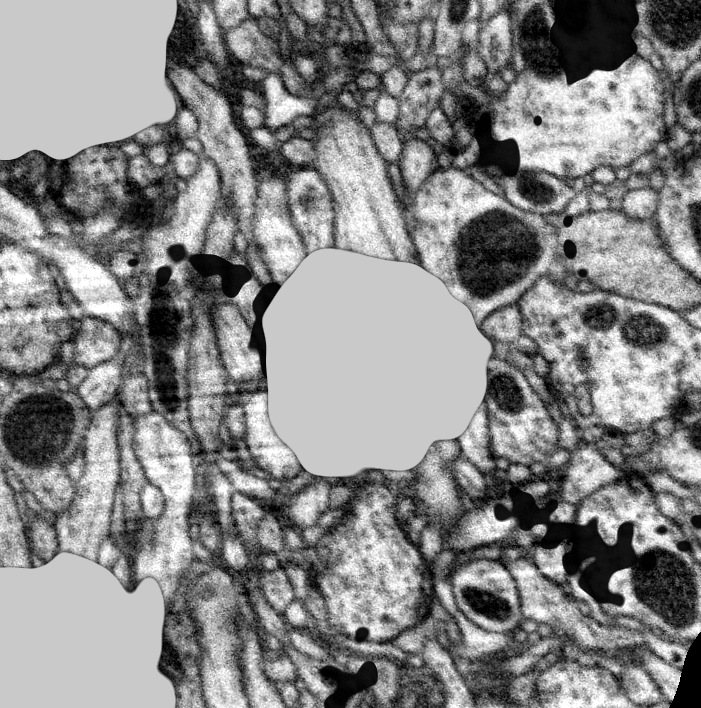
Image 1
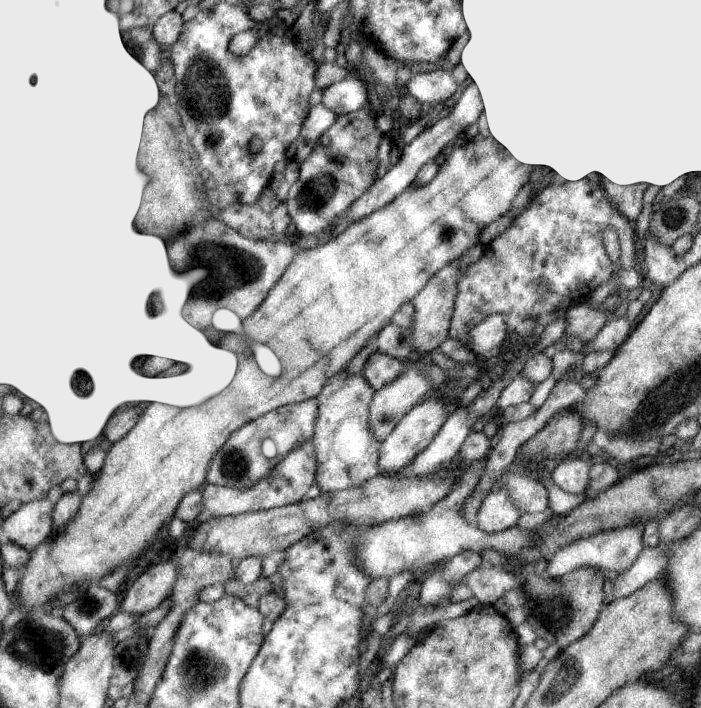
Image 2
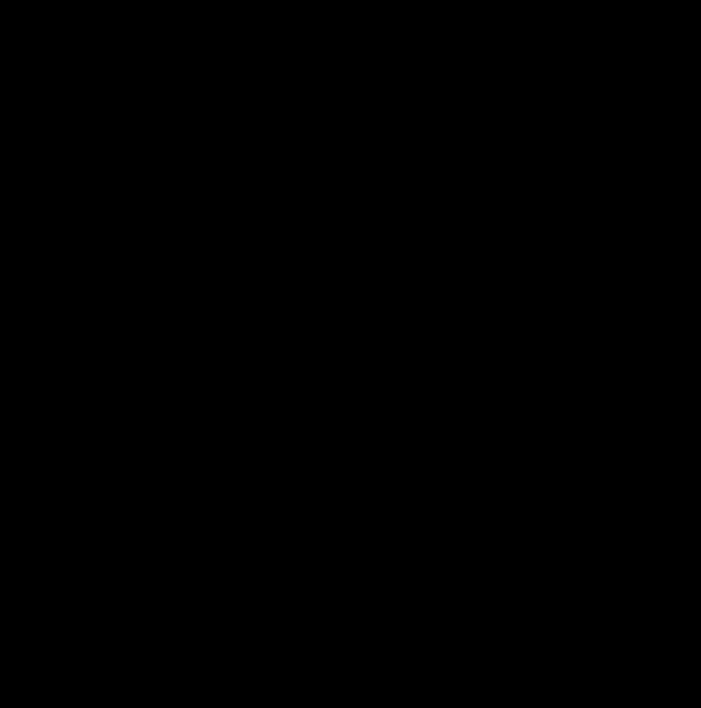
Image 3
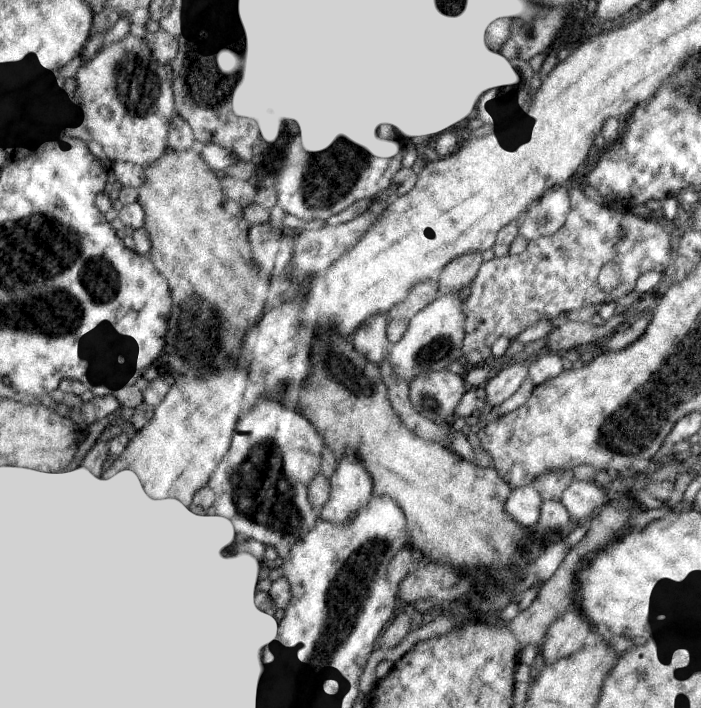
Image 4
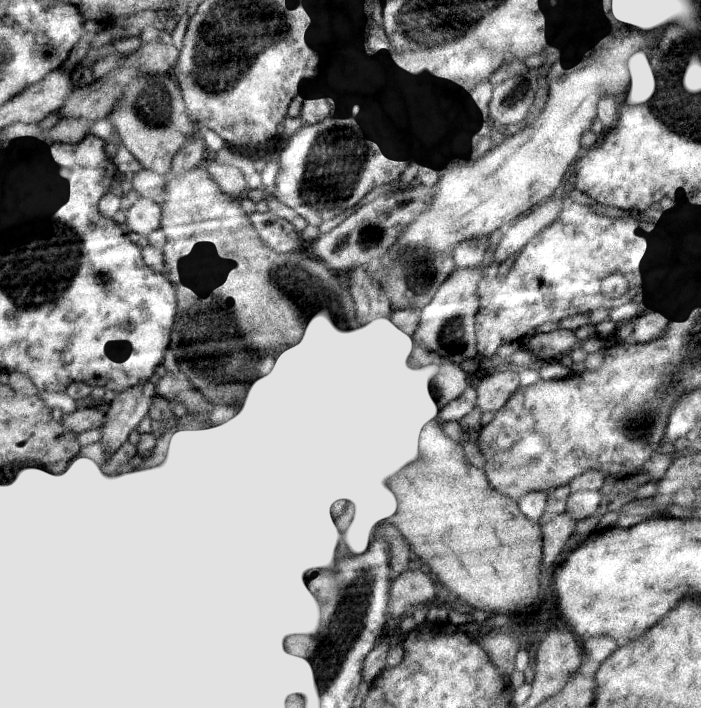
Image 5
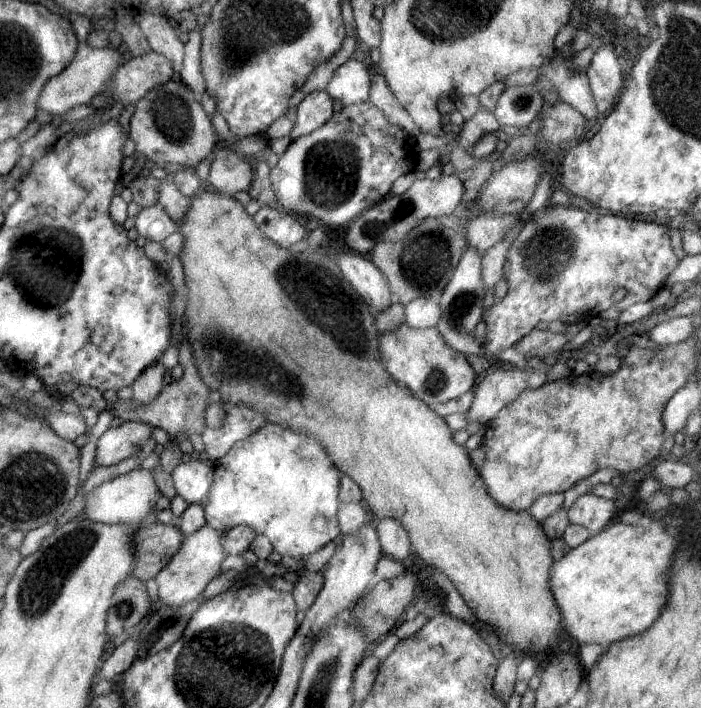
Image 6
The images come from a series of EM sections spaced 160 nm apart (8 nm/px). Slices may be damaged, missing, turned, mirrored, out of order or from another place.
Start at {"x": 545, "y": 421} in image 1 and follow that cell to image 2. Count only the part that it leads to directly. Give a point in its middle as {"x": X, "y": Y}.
{"x": 343, "y": 165}

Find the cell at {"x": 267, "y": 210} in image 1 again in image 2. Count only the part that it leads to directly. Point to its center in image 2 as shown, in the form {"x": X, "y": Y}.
{"x": 287, "y": 485}

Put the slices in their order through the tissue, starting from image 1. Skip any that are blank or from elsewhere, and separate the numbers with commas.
1, 2, 4, 5, 6

